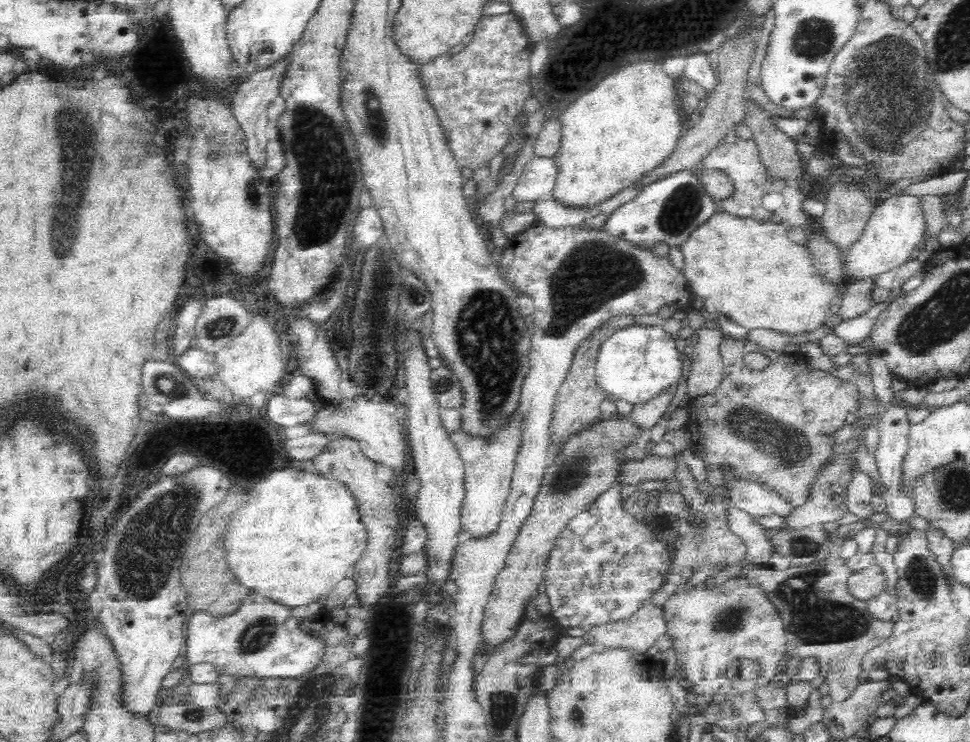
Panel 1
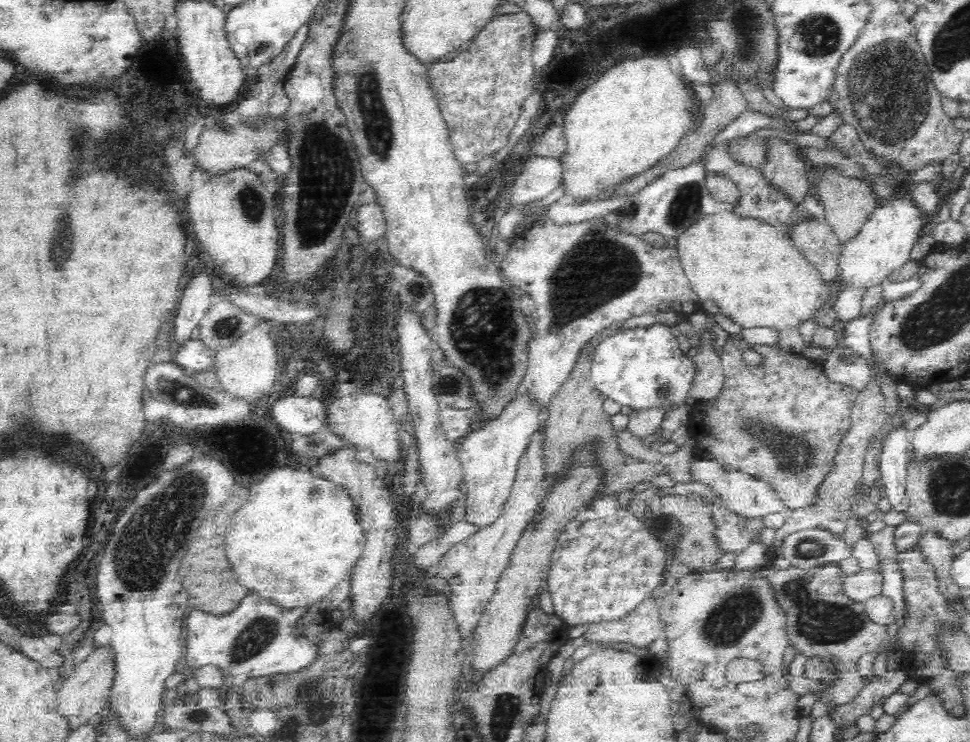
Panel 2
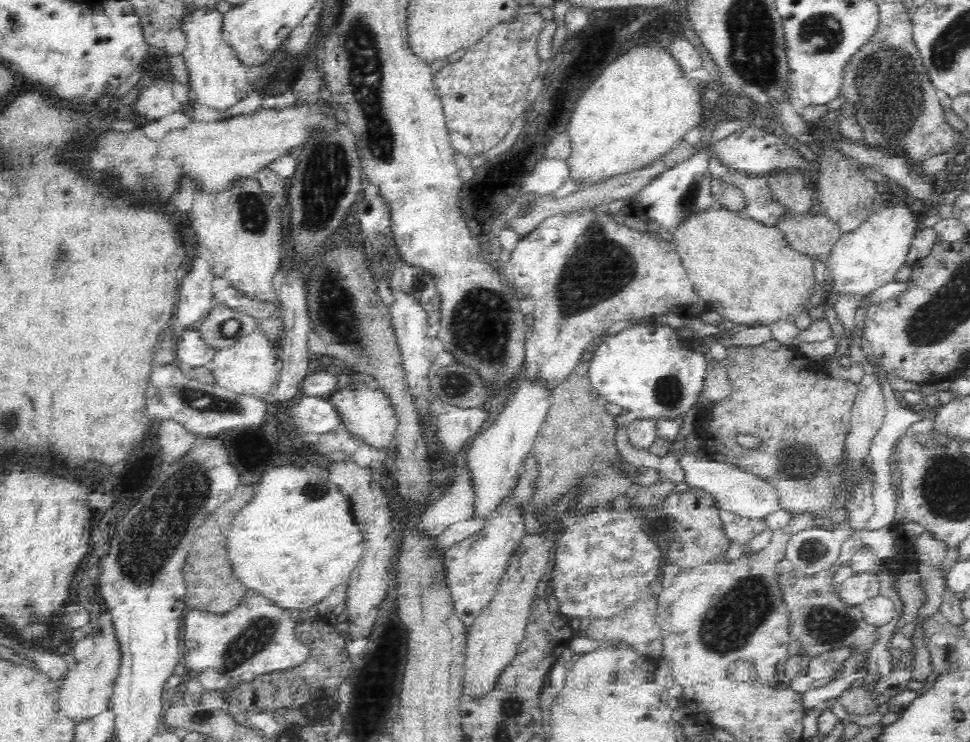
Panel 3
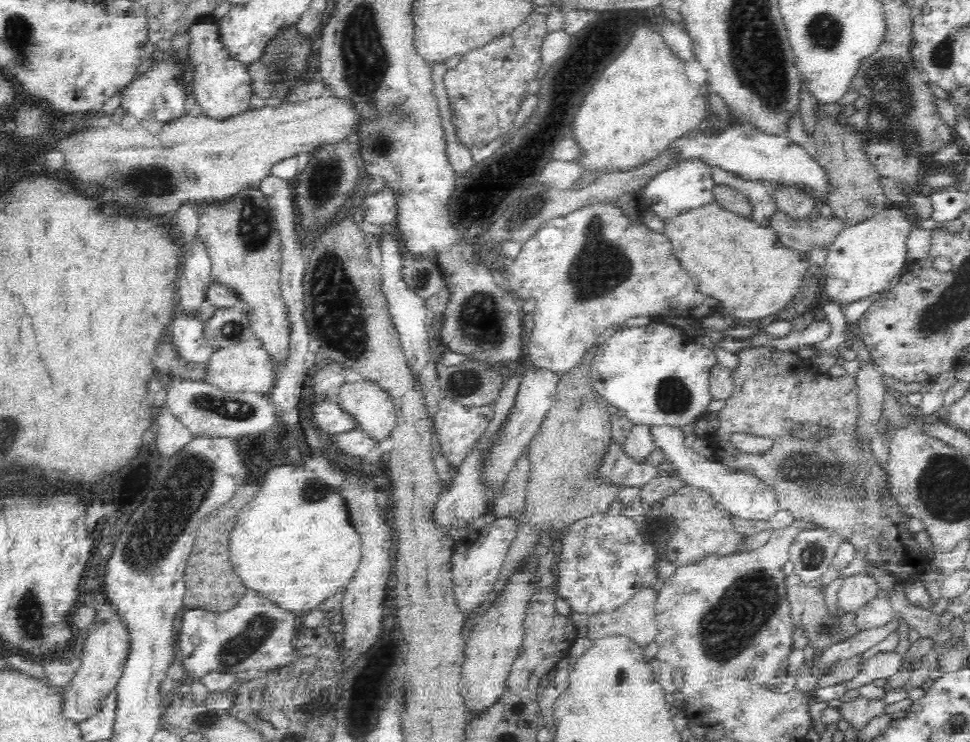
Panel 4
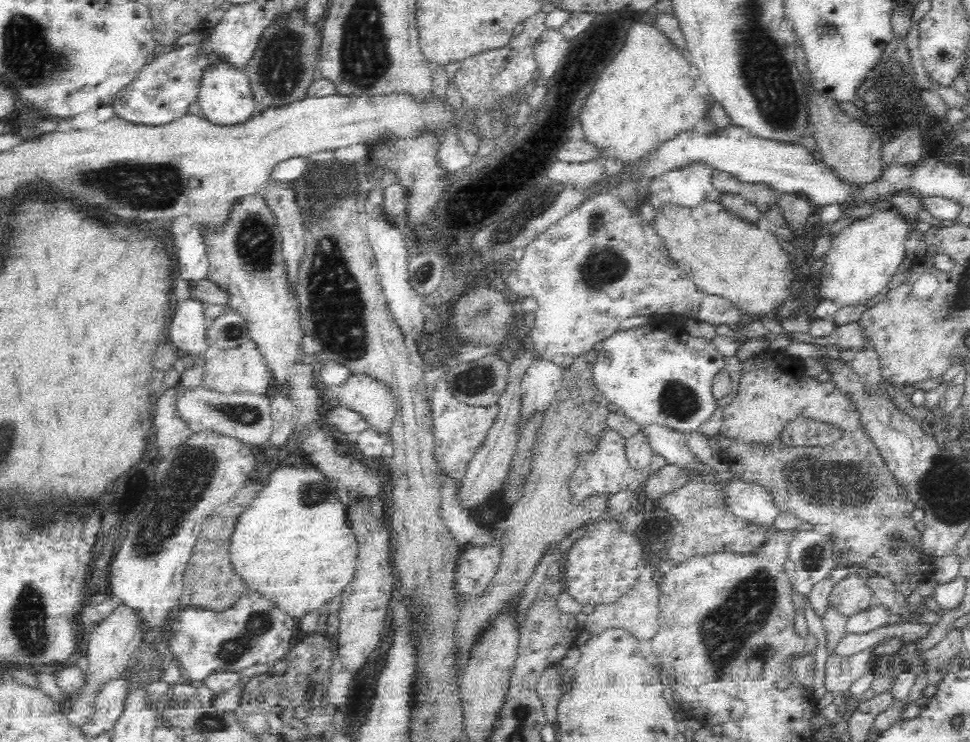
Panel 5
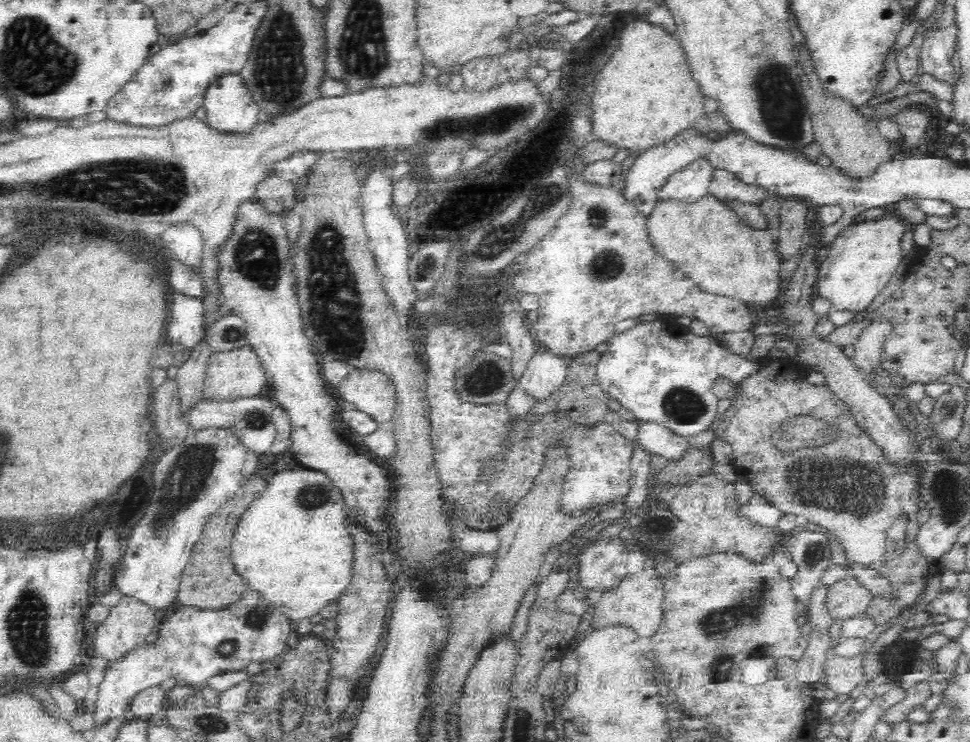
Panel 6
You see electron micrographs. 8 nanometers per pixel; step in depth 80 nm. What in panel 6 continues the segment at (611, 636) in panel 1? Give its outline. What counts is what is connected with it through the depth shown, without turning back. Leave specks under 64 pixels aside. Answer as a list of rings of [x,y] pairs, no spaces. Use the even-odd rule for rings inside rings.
[[[652,562],[638,573],[624,575],[615,587],[592,599],[595,608],[591,626],[599,629],[606,625],[624,625],[634,630],[643,641],[654,636],[663,619],[664,582],[660,578],[664,580],[655,569],[655,564],[652,566]]]

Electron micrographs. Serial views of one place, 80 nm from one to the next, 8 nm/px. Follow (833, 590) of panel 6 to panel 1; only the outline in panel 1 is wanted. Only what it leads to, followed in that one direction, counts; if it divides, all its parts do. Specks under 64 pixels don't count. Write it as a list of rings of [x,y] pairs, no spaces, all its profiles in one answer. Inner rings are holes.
[[[877,564],[867,566],[847,578],[847,589],[856,600],[869,601],[872,597],[882,594],[885,588],[885,577]]]

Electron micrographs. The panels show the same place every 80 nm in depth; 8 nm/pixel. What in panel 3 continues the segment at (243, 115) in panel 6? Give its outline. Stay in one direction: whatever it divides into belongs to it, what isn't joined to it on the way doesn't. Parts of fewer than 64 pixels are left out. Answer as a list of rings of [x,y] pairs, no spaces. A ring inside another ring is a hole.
[[[216,9],[194,10],[185,16],[181,30],[186,36],[183,58],[189,75],[189,86],[194,102],[216,110],[218,116],[226,114],[232,106],[248,96],[246,65],[238,60],[236,53],[226,44],[223,36],[223,14]]]

